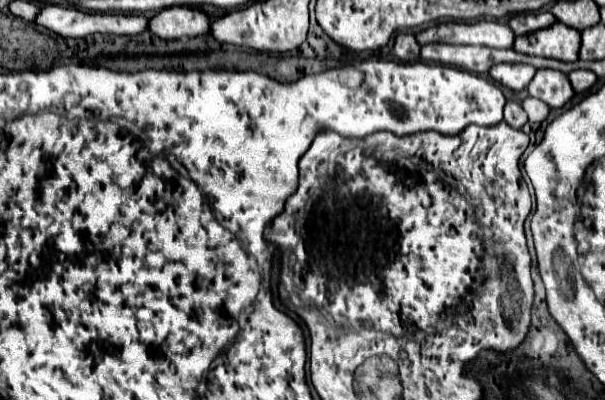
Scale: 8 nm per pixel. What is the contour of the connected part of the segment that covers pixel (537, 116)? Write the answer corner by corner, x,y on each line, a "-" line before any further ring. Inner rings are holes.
525,98
523,102
521,102
521,106
523,106
523,110
527,112
527,116
529,116
529,122
543,122
545,118
547,118
547,114
549,114
549,106
545,106
541,100
537,100
537,98

